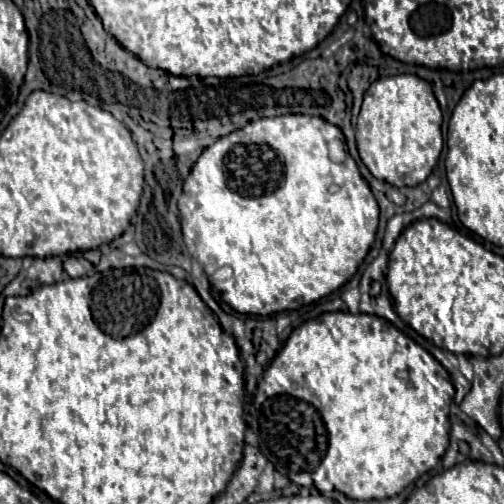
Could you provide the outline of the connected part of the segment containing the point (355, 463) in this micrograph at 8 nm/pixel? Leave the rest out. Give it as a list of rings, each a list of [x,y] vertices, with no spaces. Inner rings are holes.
[[[328,312],[310,319],[290,334],[284,348],[266,368],[254,394],[254,408],[260,414],[262,428],[260,452],[280,474],[310,472],[321,492],[335,489],[352,500],[384,500],[400,494],[424,472],[430,472],[446,452],[448,410],[454,398],[450,374],[388,320],[384,320],[384,330],[378,328],[378,320],[382,322],[380,316],[350,312]]]

